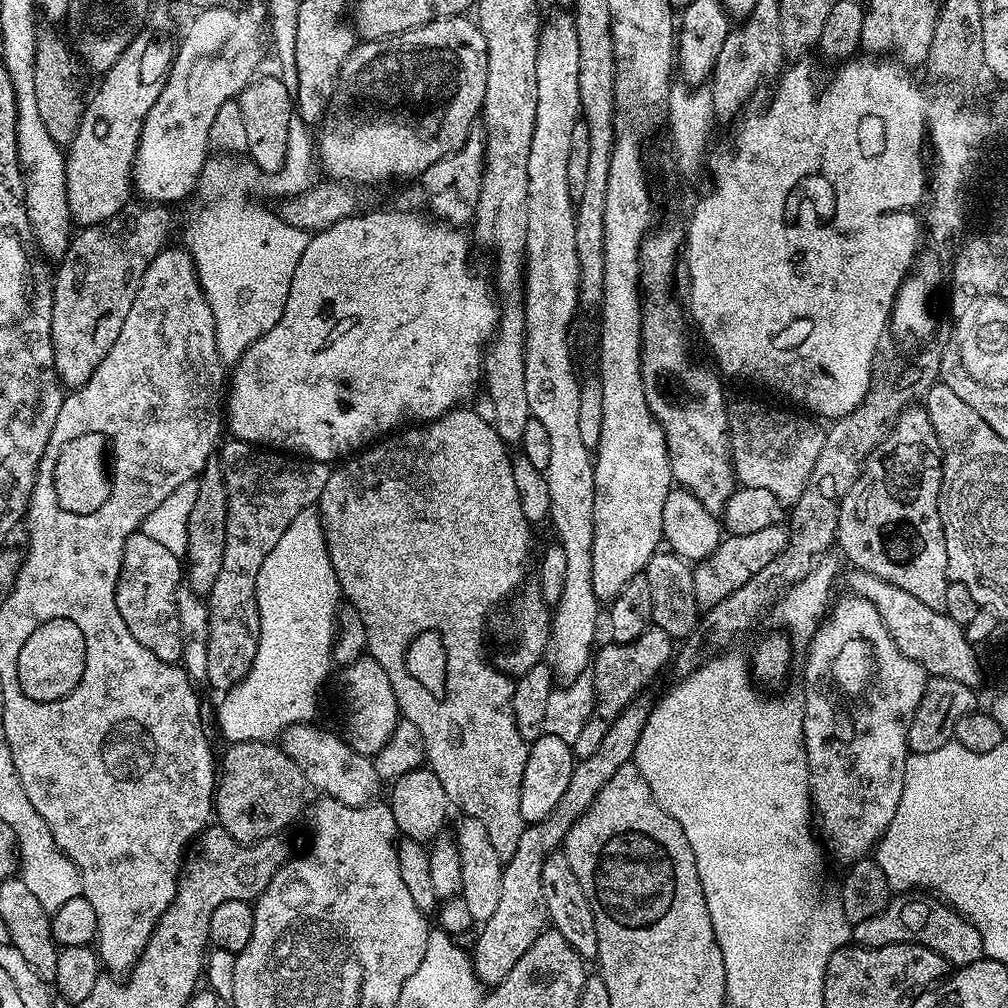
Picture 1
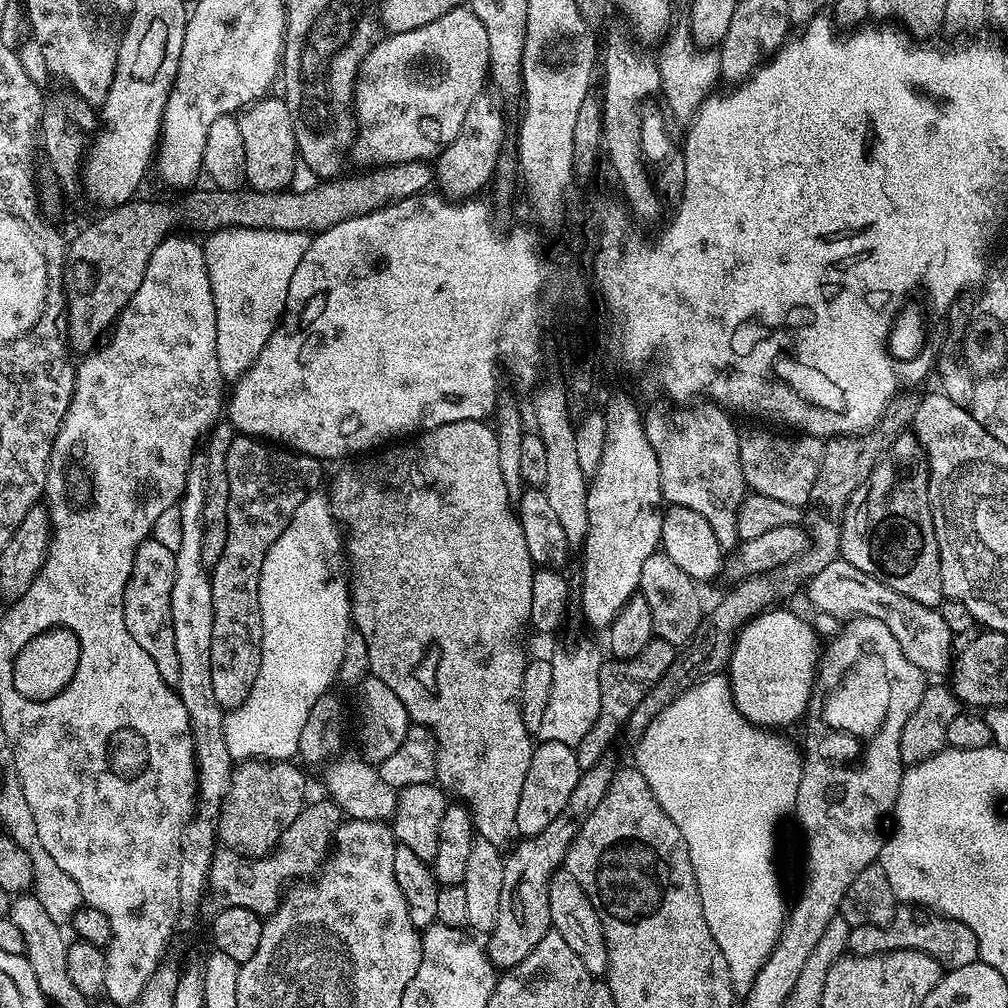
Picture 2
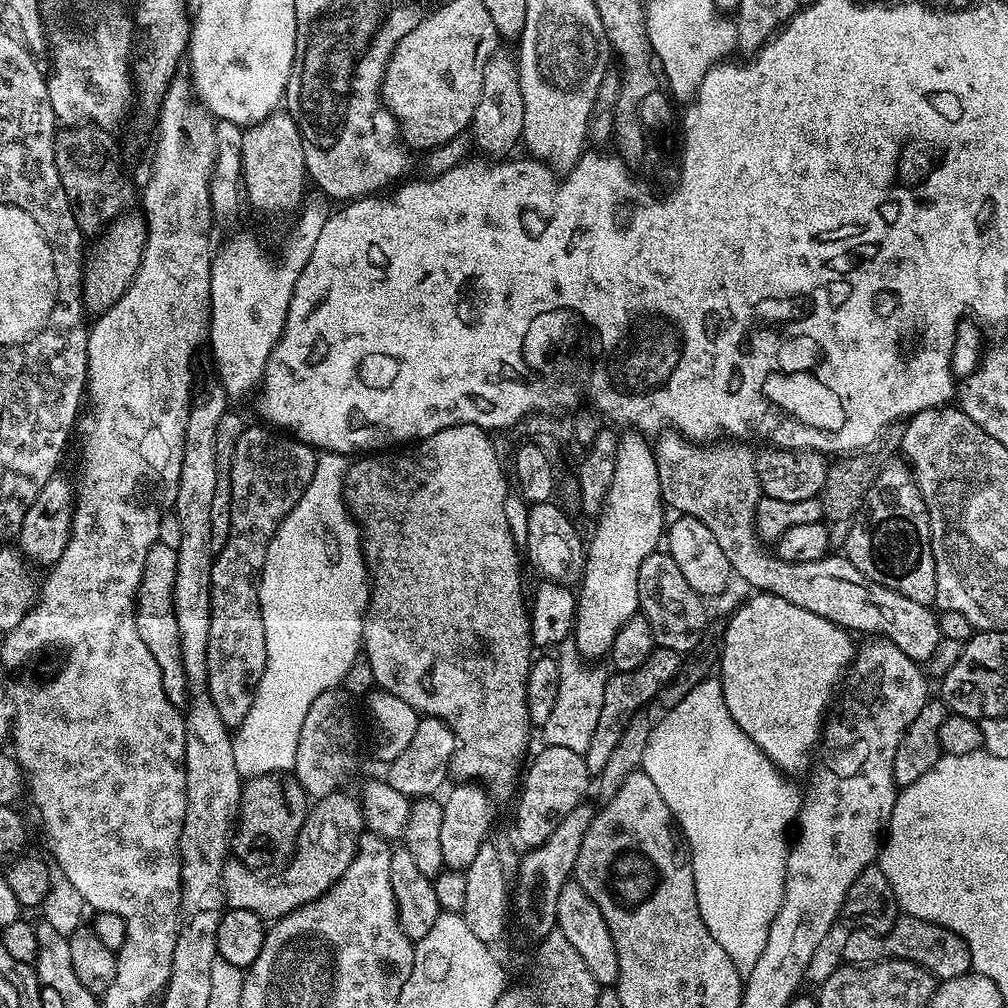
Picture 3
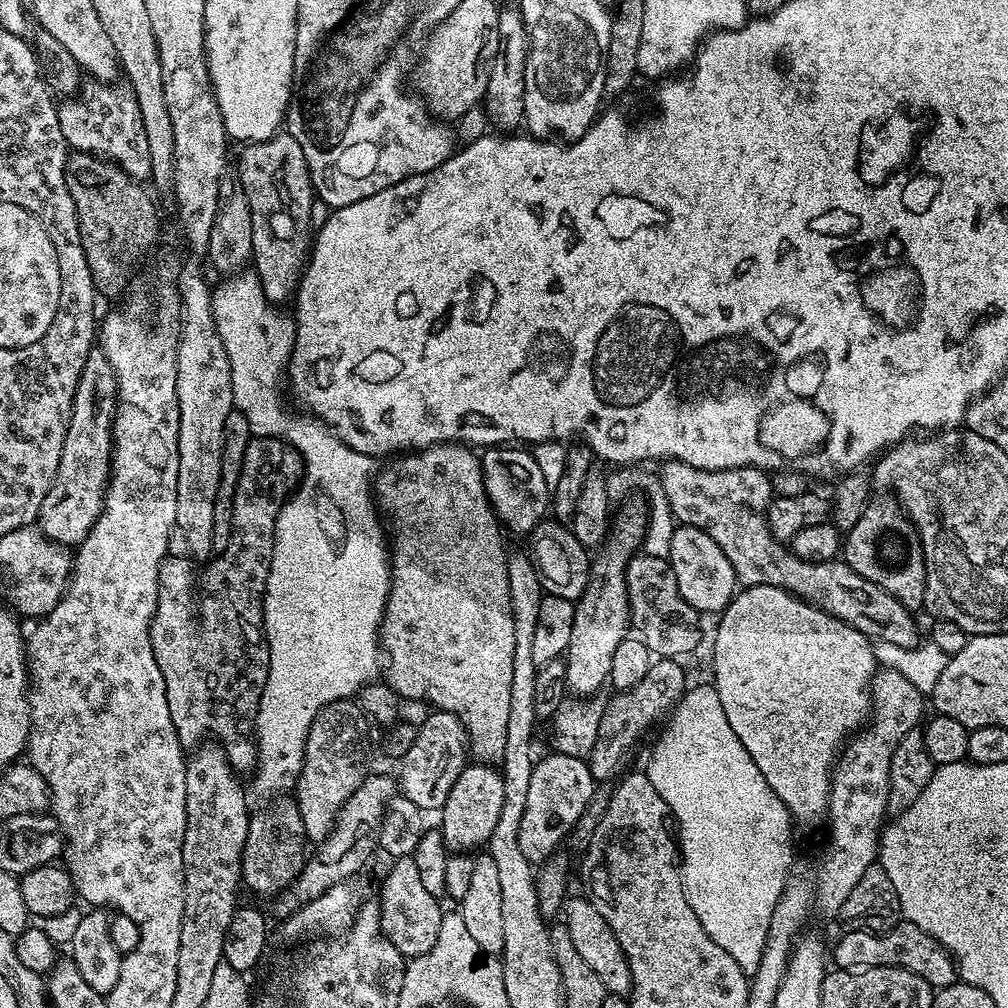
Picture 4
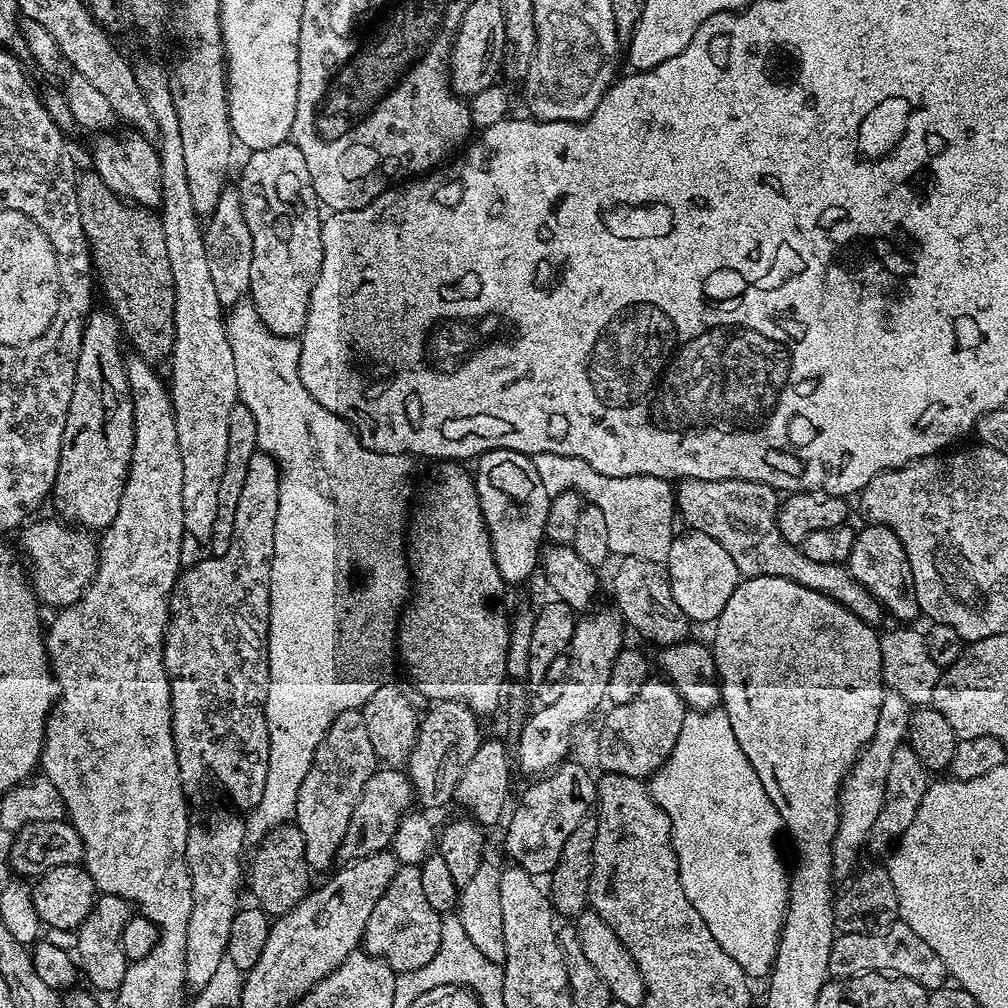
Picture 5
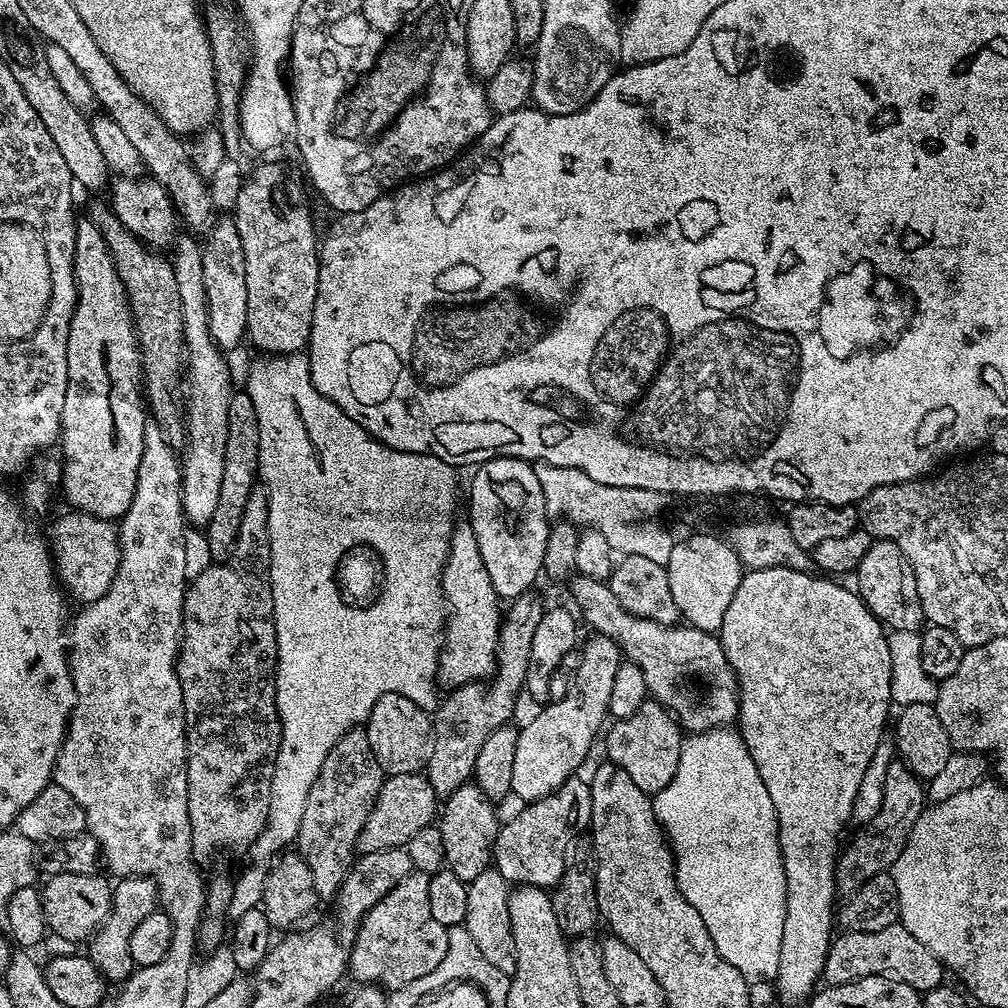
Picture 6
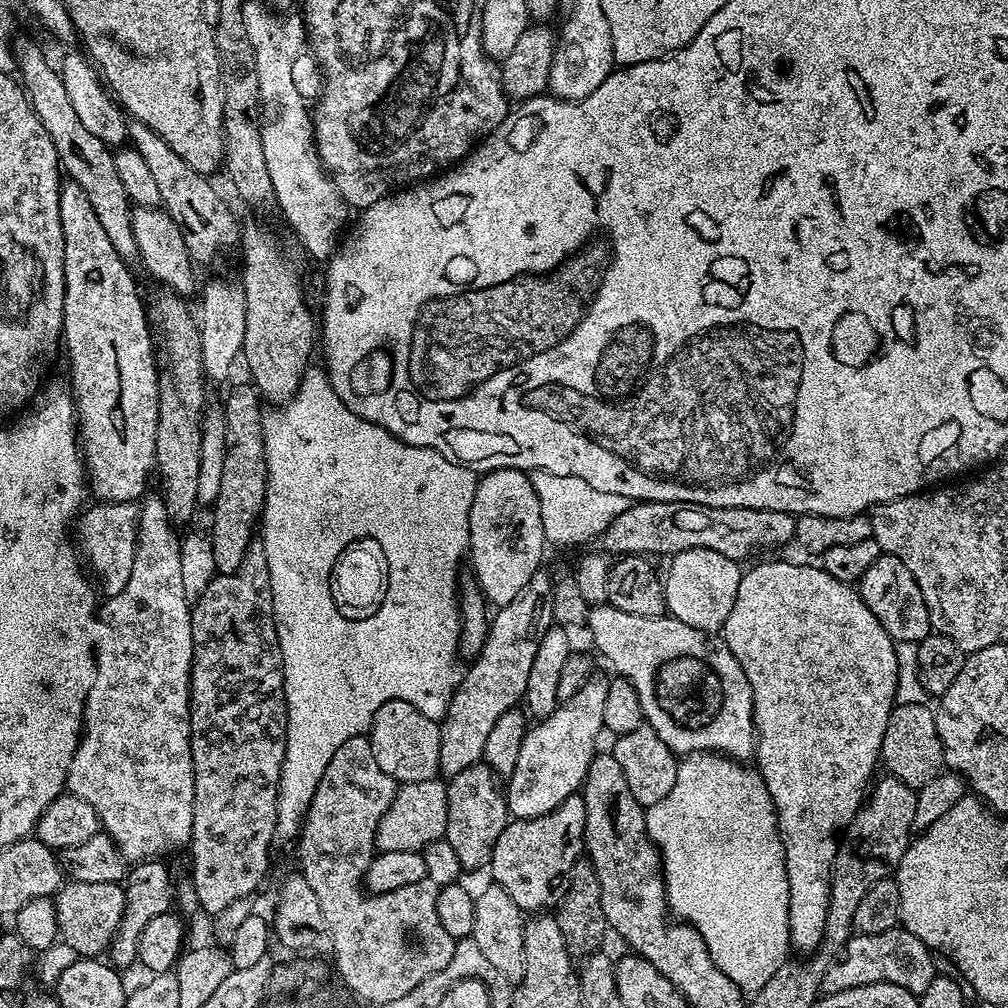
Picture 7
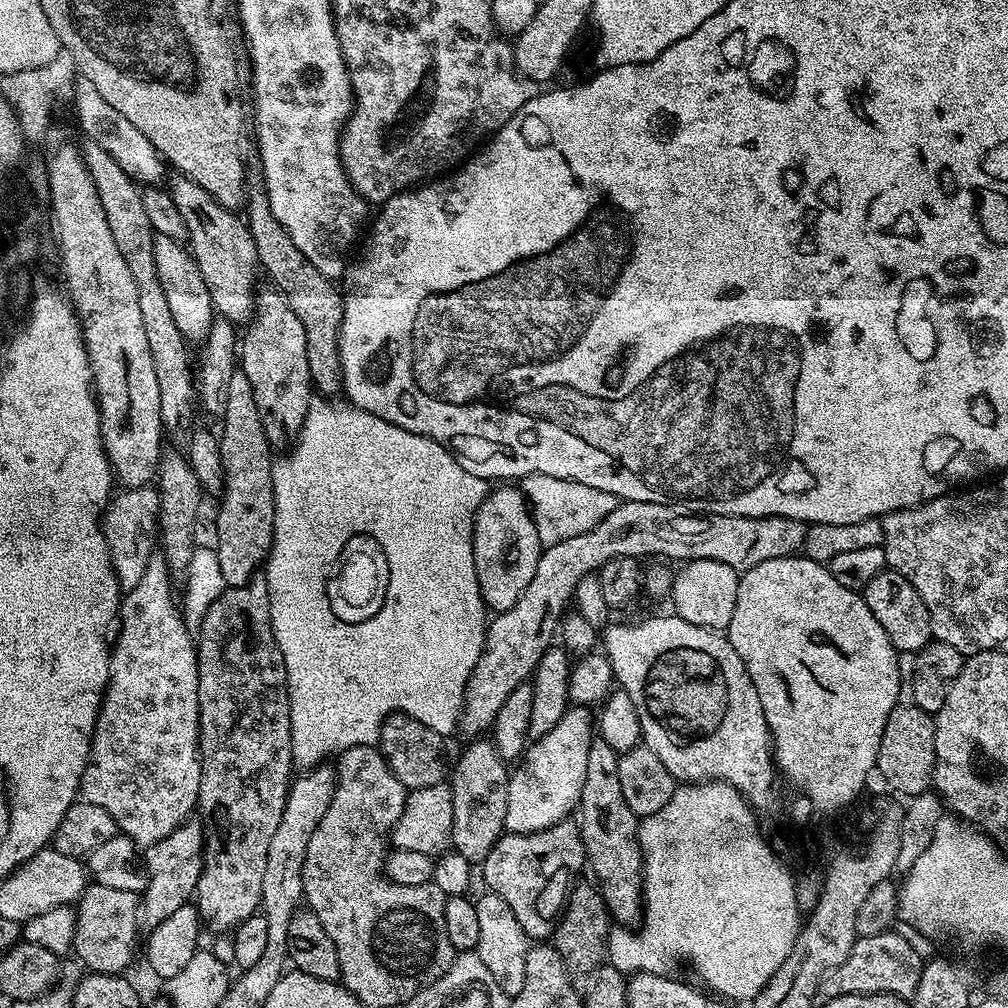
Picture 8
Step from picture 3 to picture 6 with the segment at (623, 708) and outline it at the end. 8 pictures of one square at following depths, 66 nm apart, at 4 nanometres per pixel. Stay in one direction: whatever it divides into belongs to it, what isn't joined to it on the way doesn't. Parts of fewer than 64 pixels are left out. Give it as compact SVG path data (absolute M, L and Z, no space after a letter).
M646 702L630 718L622 718L611 725L603 737L607 759L618 765L634 781L638 790L655 794L670 784L678 770L682 730L671 712L661 704Z

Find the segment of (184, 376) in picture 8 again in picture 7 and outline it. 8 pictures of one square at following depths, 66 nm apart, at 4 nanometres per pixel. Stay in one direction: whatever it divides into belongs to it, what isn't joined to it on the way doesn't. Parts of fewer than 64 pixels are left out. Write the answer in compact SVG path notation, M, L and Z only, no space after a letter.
M20 40L17 44L15 41L11 49L15 71L17 73L20 71L20 76L18 75L19 83L22 85L28 100L32 103L32 109L38 118L38 122L42 122L42 126L46 126L46 134L50 134L50 138L54 142L54 150L60 159L61 169L66 173L67 179L71 183L82 186L86 198L90 198L90 206L94 206L94 214L98 214L98 222L102 222L102 230L106 230L111 244L114 245L114 250L118 250L118 254L125 262L135 261L139 257L140 250L132 229L134 205L129 200L121 179L118 178L113 149L104 144L101 138L96 138L90 134L85 126L82 126L81 119L77 117L77 112L70 106L69 95L66 94L61 73L50 68L44 57L44 49L40 44L36 45L30 40Z

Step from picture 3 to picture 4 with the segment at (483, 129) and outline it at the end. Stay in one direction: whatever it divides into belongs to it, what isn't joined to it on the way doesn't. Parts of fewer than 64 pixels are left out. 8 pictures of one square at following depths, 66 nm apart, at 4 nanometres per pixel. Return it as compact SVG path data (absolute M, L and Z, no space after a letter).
M519 7L500 8L498 14L500 49L490 68L482 107L488 113L491 127L496 130L516 130L524 124L524 99L526 98L526 58L528 57L528 35L524 29L524 18Z

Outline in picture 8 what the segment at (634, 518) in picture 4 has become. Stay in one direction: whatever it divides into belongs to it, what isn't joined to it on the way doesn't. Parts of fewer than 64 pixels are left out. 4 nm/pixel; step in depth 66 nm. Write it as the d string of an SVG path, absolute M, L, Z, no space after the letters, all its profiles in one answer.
M572 706L558 718L558 726L554 726L549 733L540 739L533 739L529 743L522 759L520 768L513 767L508 777L508 801L506 802L505 833L517 832L530 834L538 830L546 830L560 820L569 819L574 809L580 803L582 782L586 782L586 754L590 750L594 739L594 716L587 707Z

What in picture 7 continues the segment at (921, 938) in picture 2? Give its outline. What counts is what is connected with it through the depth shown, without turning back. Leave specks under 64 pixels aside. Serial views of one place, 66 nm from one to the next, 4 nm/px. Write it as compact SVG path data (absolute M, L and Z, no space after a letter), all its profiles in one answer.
M901 926L869 936L854 934L848 939L844 951L833 959L832 965L826 970L820 991L827 994L863 984L890 982L919 994L926 990L926 986L930 986L930 982L938 974L938 968L932 959L932 949Z

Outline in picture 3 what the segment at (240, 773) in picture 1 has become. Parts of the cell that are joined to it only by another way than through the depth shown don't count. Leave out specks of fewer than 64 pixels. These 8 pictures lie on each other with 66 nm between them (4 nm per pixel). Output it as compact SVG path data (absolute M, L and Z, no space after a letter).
M295 775L255 776L241 787L240 815L233 835L233 853L253 870L279 867L291 859L310 807L308 793Z

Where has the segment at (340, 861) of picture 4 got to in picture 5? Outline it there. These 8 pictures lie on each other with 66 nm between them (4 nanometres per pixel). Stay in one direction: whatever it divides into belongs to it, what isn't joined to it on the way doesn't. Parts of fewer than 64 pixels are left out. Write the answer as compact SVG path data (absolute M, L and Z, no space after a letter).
M381 767L370 778L368 784L363 785L360 801L348 820L348 825L343 825L345 832L344 841L338 844L338 852L345 861L361 860L385 851L391 845L394 834L398 830L398 822L410 811L414 804L412 780L407 771L399 767Z

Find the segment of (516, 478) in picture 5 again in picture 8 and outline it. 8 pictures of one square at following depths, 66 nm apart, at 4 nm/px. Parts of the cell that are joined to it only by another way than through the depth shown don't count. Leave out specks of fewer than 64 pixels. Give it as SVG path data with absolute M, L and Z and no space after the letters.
M496 486L489 491L472 524L472 545L485 609L493 613L510 610L510 606L518 602L522 590L530 586L542 551L532 509L519 487Z

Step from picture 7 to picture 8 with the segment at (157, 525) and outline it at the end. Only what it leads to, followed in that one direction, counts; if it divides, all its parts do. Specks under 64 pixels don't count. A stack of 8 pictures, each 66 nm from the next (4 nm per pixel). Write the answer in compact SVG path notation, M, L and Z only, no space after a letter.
M153 555L146 566L146 574L142 574L142 582L134 586L123 597L118 613L120 620L120 633L116 636L115 644L110 650L110 679L108 687L103 689L102 699L100 701L100 710L96 713L96 729L92 731L92 751L88 754L88 765L80 779L79 795L85 801L94 803L102 807L106 813L110 814L117 829L123 835L128 836L138 846L147 846L166 838L189 819L190 813L196 808L196 799L198 798L198 786L200 785L200 707L198 706L198 662L196 661L196 645L194 643L193 633L188 631L187 624L181 609L178 607L178 600L172 597L172 584L168 564L163 555Z

